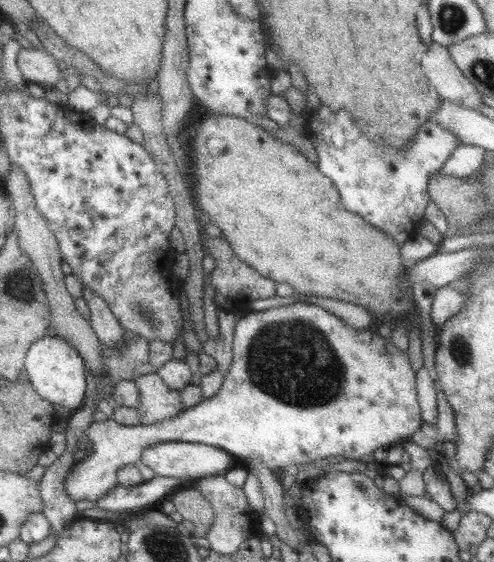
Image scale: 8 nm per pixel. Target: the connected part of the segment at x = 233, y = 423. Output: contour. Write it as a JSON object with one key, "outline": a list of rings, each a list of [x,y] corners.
{"outline":[[[295,302],[260,311],[248,309],[235,322],[231,345],[232,360],[224,374],[224,379],[222,379],[222,386],[217,390],[216,394],[213,394],[210,398],[202,399],[198,404],[190,406],[190,408],[184,409],[184,411],[180,411],[174,417],[162,419],[162,421],[147,425],[138,423],[134,426],[122,426],[116,424],[111,418],[105,421],[90,423],[86,431],[84,431],[84,441],[93,443],[90,448],[92,453],[90,453],[90,456],[86,456],[70,467],[70,472],[66,473],[66,477],[64,477],[64,492],[66,492],[68,498],[72,498],[74,501],[90,500],[96,502],[96,499],[108,493],[108,490],[114,488],[114,485],[117,484],[115,474],[120,466],[126,466],[126,464],[136,465],[138,458],[140,458],[140,450],[142,448],[148,448],[152,444],[158,444],[158,442],[204,443],[225,450],[231,455],[244,460],[248,457],[260,459],[262,464],[271,469],[283,469],[285,466],[290,466],[290,464],[313,463],[318,458],[328,458],[328,456],[343,456],[345,459],[359,459],[361,456],[366,456],[366,454],[372,454],[380,446],[388,448],[390,446],[396,446],[400,442],[406,442],[406,440],[410,440],[412,433],[420,429],[423,420],[418,406],[414,371],[410,366],[406,353],[400,353],[391,343],[391,339],[384,340],[378,334],[373,323],[364,330],[353,329],[347,324],[345,325],[340,318],[326,311],[326,309],[309,302]]]}

